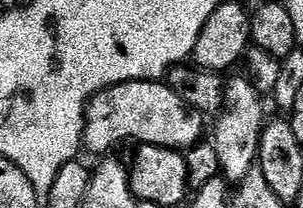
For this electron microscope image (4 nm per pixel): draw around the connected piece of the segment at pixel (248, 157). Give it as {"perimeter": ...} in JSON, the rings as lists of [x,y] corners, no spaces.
{"perimeter":[[[231,75],[232,78],[225,81],[224,111],[217,117],[216,134],[212,138],[212,144],[217,148],[217,156],[221,162],[221,175],[230,184],[242,182],[244,176],[255,167],[262,128],[266,123],[262,95],[247,75],[236,75]]]}

